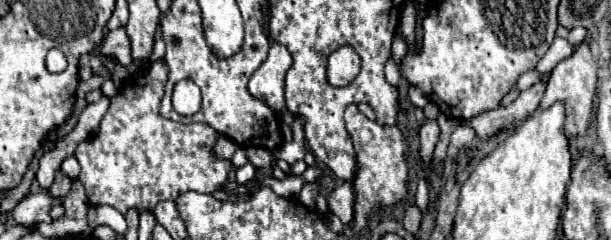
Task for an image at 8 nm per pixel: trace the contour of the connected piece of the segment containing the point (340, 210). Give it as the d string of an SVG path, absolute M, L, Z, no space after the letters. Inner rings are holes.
M351 182L339 184L329 196L329 208L343 224L349 224L353 220L353 202L355 202L355 194Z

